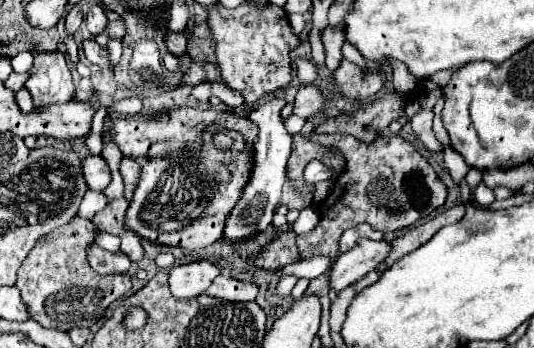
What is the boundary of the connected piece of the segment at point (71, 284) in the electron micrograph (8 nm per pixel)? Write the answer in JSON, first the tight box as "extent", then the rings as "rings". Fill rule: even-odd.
{"extent":[16,217,132,331],"rings":[[[82,217],[72,219],[68,225],[54,229],[40,237],[24,263],[18,269],[16,287],[22,293],[24,303],[34,321],[48,329],[70,331],[72,327],[92,327],[108,309],[112,301],[122,299],[132,283],[130,277],[120,275],[98,275],[86,261],[86,247],[94,243],[96,225]]]}

